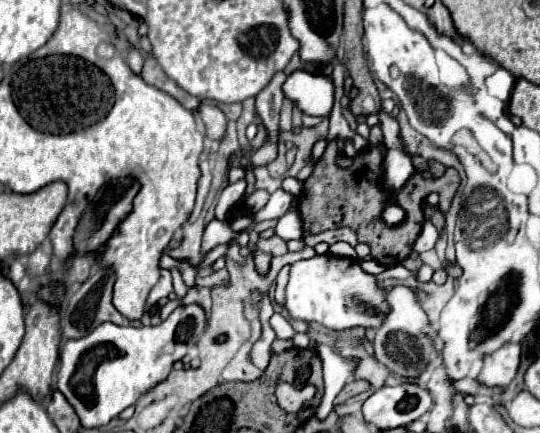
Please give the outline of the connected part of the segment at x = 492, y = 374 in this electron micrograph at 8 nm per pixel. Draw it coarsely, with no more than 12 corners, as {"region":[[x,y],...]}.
{"region":[[509,343],[485,357],[477,379],[507,387],[517,375],[521,347]]}

